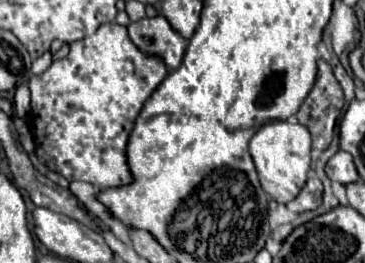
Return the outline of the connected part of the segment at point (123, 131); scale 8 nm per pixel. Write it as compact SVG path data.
M105 23L93 35L69 45L69 55L53 61L51 67L29 79L31 87L31 113L29 123L35 139L35 155L51 171L61 173L67 181L87 181L103 189L123 187L133 181L127 161L127 141L135 127L145 101L155 87L165 79L167 67L161 57L143 53L127 33L125 25Z

